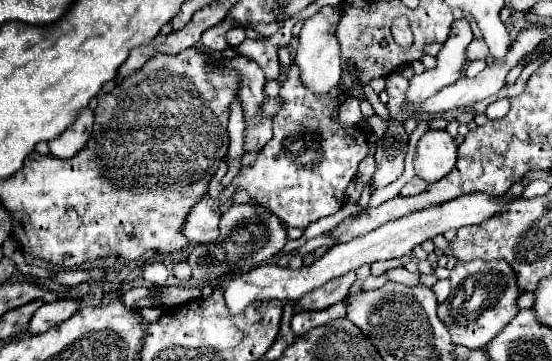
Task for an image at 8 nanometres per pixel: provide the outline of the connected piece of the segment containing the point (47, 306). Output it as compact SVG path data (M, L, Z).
M60 299L56 303L44 303L32 317L30 325L28 325L28 333L44 333L46 329L66 321L68 317L72 317L78 309L78 303L72 299Z

